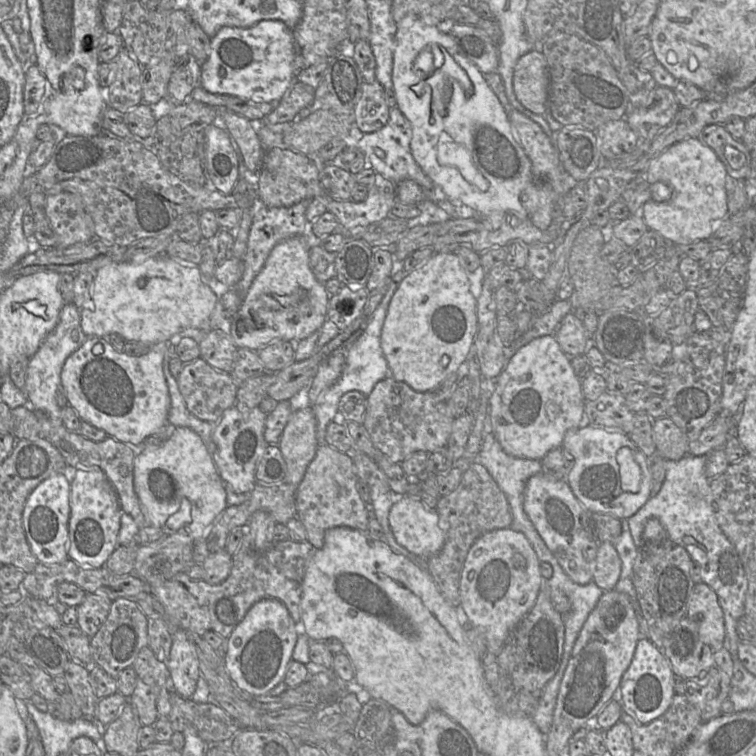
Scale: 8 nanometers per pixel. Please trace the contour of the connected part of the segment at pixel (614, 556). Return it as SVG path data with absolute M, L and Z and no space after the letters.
M600 542L597 547L593 581L605 591L613 590L620 578L621 559L610 542Z

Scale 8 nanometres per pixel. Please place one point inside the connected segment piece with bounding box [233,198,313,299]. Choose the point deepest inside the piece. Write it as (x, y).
(270, 225)

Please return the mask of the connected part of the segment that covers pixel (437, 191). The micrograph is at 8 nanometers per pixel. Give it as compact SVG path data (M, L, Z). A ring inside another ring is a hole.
M398 107L390 108L387 124L380 130L363 134L357 142L356 148L362 151L367 160L367 166L373 168L376 173L397 185L405 179L417 182L424 193L425 199L437 204L446 199L441 187L434 183L424 174L412 156L410 143L412 139L412 126L409 120L403 115Z

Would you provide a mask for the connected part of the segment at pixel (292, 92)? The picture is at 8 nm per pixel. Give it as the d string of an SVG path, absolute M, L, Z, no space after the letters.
M299 81L294 82L277 107L265 116L263 124L292 123L298 113L315 101L315 89Z

